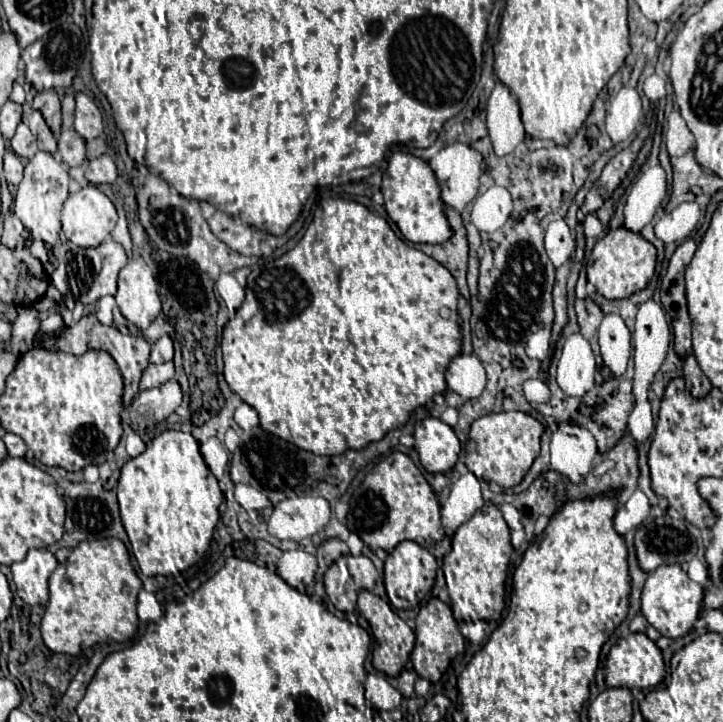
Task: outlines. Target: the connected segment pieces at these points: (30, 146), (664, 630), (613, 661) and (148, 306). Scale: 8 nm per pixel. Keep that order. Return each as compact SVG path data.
M19 124L13 140L11 140L11 148L17 156L21 158L33 158L37 154L37 142L35 142L35 136L31 134L29 126L27 124Z
M679 564L673 566L659 566L655 572L649 574L643 594L641 594L641 612L647 622L667 638L685 636L693 622L699 618L703 606L703 588L689 580L689 576L681 570Z
M629 634L625 640L617 642L607 658L605 658L605 682L609 688L653 688L657 686L665 676L665 662L661 656L661 650L655 646L653 640L649 640L645 634Z
M143 258L129 260L129 264L119 272L115 300L121 314L141 330L145 330L161 312L157 282Z

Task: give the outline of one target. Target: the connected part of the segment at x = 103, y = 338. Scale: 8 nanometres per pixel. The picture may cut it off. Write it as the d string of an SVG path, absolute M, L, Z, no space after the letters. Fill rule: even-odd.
M89 314L89 316L83 316L77 324L73 324L73 328L65 328L63 330L63 336L61 338L45 338L43 340L43 346L45 348L51 348L51 350L65 350L65 352L73 352L73 354L85 354L87 350L105 350L109 352L121 374L123 374L123 380L125 380L125 394L123 394L123 404L129 406L131 400L139 394L139 380L141 380L141 374L143 370L149 366L149 344L145 342L145 338L133 338L133 336L123 336L117 328L113 326L103 326L95 314Z

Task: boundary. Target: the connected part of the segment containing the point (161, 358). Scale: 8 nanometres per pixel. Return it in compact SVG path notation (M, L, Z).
M161 336L151 348L151 364L163 364L173 360L173 342L169 336Z

